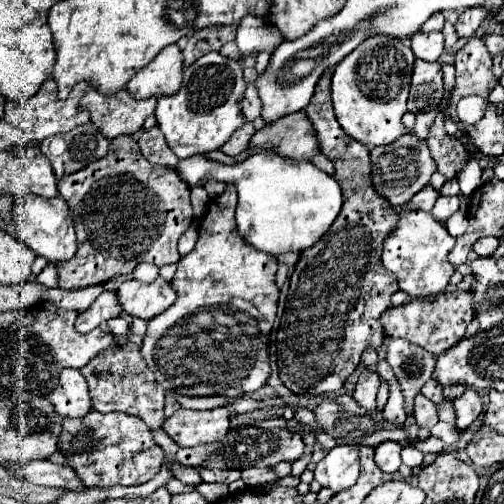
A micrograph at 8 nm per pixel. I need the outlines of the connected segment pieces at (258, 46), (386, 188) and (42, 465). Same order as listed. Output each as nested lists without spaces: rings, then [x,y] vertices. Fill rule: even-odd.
[[[248,15],[238,25],[236,43],[240,47],[242,59],[252,53],[264,51],[272,53],[283,40],[283,37],[280,37],[280,31],[276,27],[268,25],[268,21],[264,21],[264,17]]]
[[[404,133],[392,145],[382,145],[382,147],[374,147],[372,149],[372,181],[374,181],[374,187],[396,209],[402,207],[402,205],[406,205],[420,189],[424,189],[424,185],[428,185],[432,173],[436,173],[436,161],[432,161],[432,155],[430,155],[430,149],[428,149],[426,141],[424,139],[418,139],[414,133]]]
[[[32,461],[24,467],[26,477],[34,485],[48,485],[70,491],[84,491],[86,485],[70,465],[54,465],[50,461]]]

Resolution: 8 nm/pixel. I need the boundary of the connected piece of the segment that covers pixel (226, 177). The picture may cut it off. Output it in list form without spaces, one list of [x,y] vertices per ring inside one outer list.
[[[256,153],[248,157],[244,163],[229,166],[210,161],[206,157],[188,157],[178,163],[176,171],[190,187],[200,185],[204,177],[224,183],[234,183],[238,189],[238,209],[236,209],[238,233],[242,235],[246,243],[270,255],[280,255],[288,251],[304,251],[312,247],[330,229],[330,225],[334,223],[342,207],[342,191],[334,177],[328,177],[324,171],[316,169],[310,161],[282,159],[278,153]]]

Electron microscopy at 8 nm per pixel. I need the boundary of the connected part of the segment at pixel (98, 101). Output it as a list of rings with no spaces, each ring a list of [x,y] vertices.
[[[90,89],[80,101],[80,109],[90,113],[90,121],[104,133],[104,137],[116,139],[120,135],[134,135],[142,129],[144,119],[156,109],[156,97],[138,101],[132,99],[126,89],[110,97]]]

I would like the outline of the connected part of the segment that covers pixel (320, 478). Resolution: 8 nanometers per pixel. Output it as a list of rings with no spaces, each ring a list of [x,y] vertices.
[[[338,445],[334,447],[314,471],[314,479],[322,485],[332,489],[334,493],[350,489],[358,481],[360,473],[360,453],[354,445]]]

